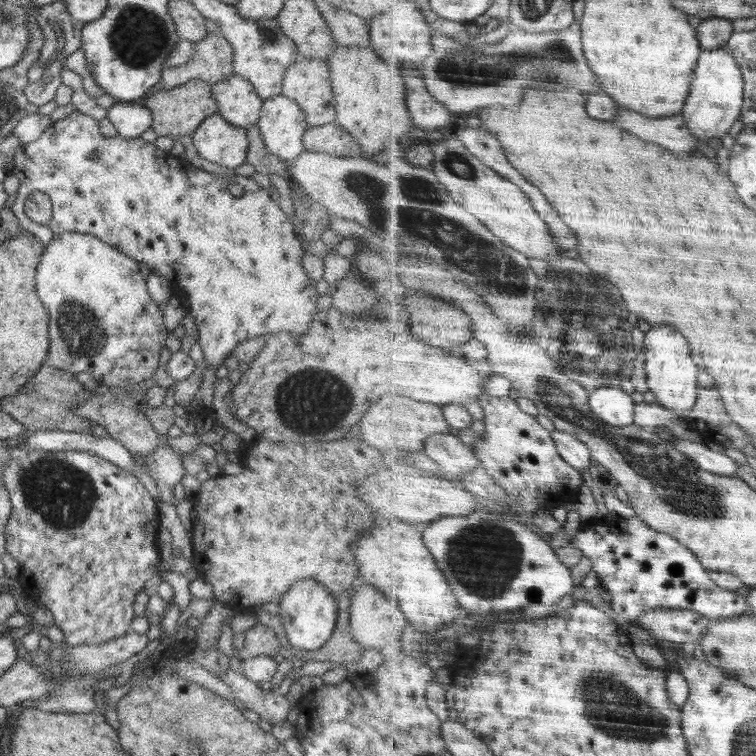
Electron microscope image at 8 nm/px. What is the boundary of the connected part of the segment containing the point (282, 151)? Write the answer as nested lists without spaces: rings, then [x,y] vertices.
[[[282,94],[263,100],[257,126],[266,148],[288,162],[305,151],[302,136],[308,128],[304,111]]]

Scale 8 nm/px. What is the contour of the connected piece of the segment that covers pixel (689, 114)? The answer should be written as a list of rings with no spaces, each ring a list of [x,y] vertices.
[[[728,48],[703,51],[698,66],[698,78],[693,82],[692,96],[687,100],[682,115],[694,134],[704,139],[722,138],[732,130],[745,110],[745,73],[737,57]]]

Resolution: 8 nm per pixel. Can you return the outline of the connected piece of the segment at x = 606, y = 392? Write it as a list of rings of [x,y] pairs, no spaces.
[[[618,386],[593,390],[590,400],[593,411],[606,422],[617,427],[633,425],[637,415],[636,400]]]

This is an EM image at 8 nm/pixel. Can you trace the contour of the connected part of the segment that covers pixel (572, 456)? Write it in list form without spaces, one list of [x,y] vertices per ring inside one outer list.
[[[557,429],[553,432],[553,435],[561,455],[574,465],[574,468],[578,468],[580,472],[586,472],[588,468],[594,466],[592,460],[595,460],[595,458],[591,448],[576,435]]]

